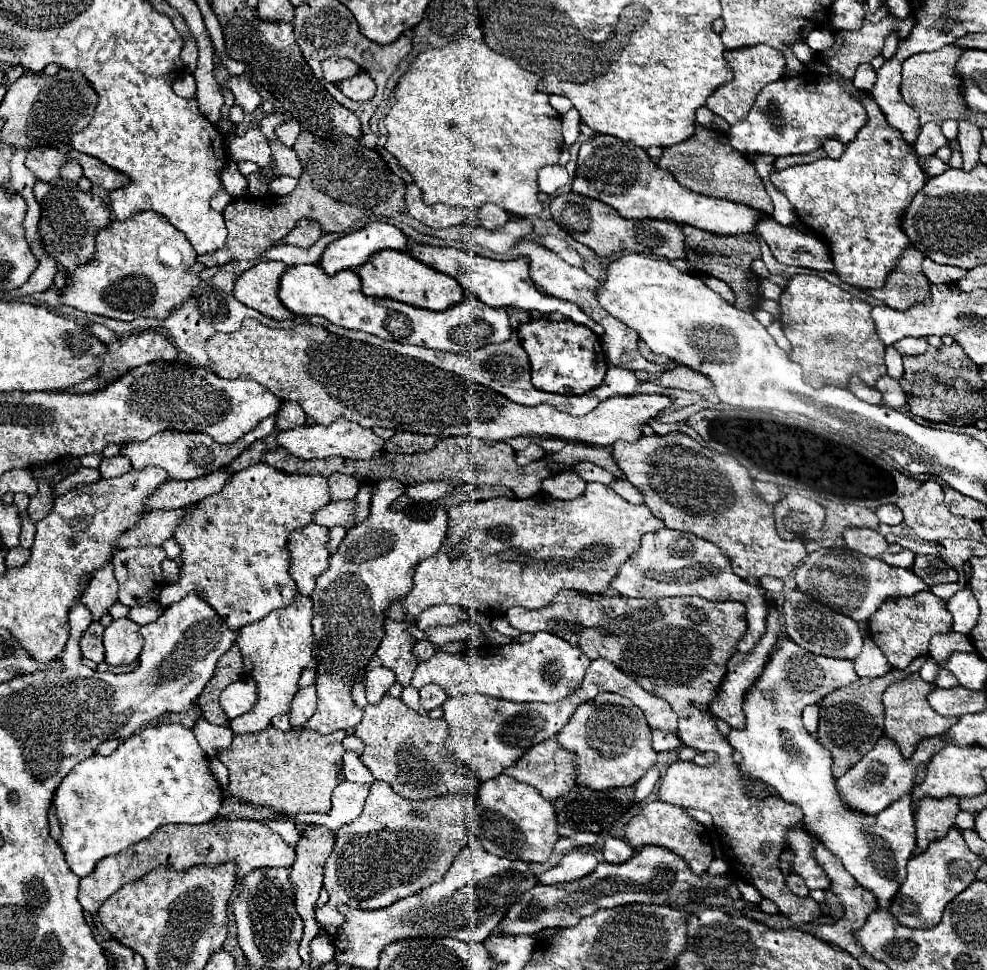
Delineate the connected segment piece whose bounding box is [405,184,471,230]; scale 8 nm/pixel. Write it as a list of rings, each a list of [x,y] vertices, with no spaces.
[[[407,184],[405,188],[405,204],[409,214],[431,226],[431,228],[449,228],[449,226],[459,226],[465,224],[465,220],[471,216],[471,210],[467,208],[451,208],[445,204],[435,204],[435,206],[427,206],[421,200],[421,192],[415,184]]]

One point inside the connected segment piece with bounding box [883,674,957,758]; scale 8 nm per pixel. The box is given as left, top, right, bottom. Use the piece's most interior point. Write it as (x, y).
(909, 719)

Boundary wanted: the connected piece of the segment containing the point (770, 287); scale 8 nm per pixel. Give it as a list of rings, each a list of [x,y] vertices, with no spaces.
[[[767,278],[761,282],[761,292],[769,300],[779,300],[779,296],[781,296],[781,288],[777,284],[773,284],[771,280],[767,280]]]

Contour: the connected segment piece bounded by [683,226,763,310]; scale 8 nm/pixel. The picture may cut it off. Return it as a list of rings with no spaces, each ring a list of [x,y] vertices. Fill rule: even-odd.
[[[683,226],[683,234],[687,240],[687,260],[691,262],[691,274],[695,276],[715,276],[727,282],[735,292],[735,306],[739,310],[755,310],[761,306],[761,292],[759,292],[759,278],[753,276],[751,262],[761,258],[757,234],[737,234],[737,236],[717,236],[693,226]]]

